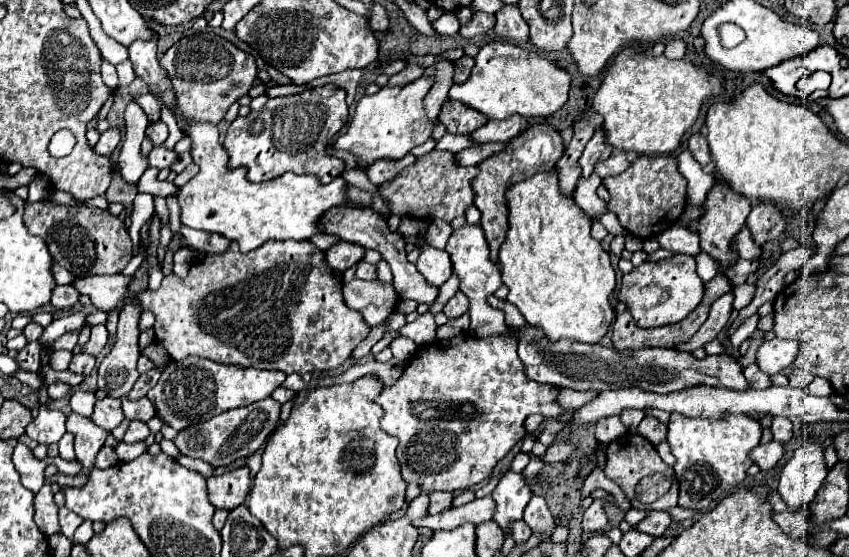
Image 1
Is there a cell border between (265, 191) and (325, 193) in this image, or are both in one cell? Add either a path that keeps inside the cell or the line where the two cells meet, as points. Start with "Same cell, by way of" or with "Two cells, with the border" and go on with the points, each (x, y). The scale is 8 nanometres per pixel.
Same cell, by way of (295, 192)

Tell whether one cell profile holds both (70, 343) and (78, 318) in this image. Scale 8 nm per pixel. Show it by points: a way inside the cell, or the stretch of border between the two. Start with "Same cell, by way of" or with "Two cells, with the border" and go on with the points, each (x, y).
Two cells, with the border (51, 347), (54, 344), (54, 342), (58, 340), (58, 338), (60, 338), (61, 336), (82, 329)

